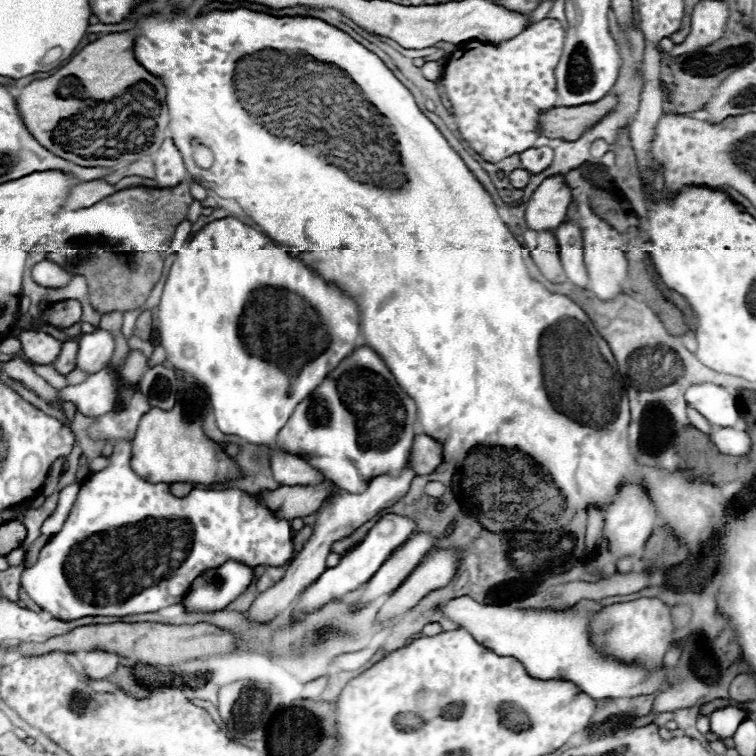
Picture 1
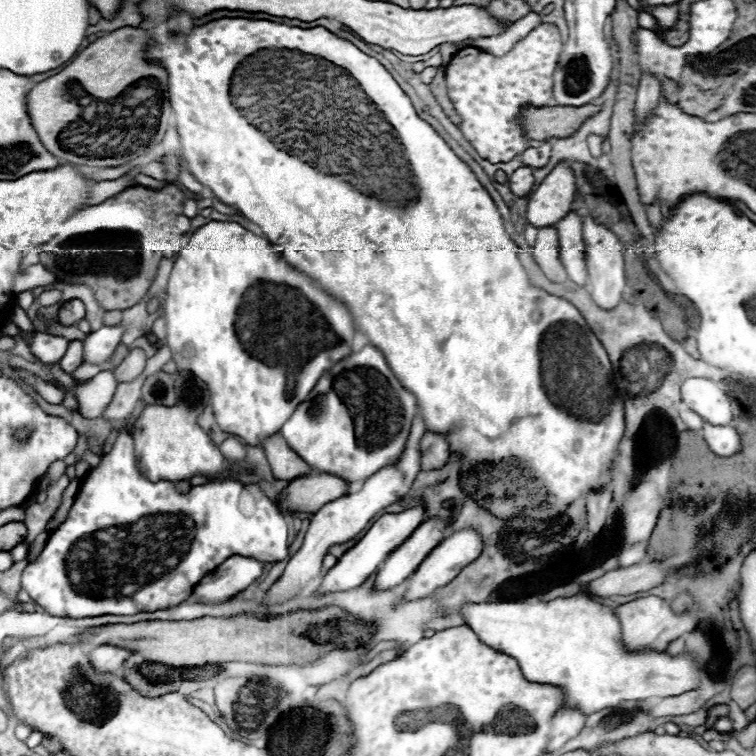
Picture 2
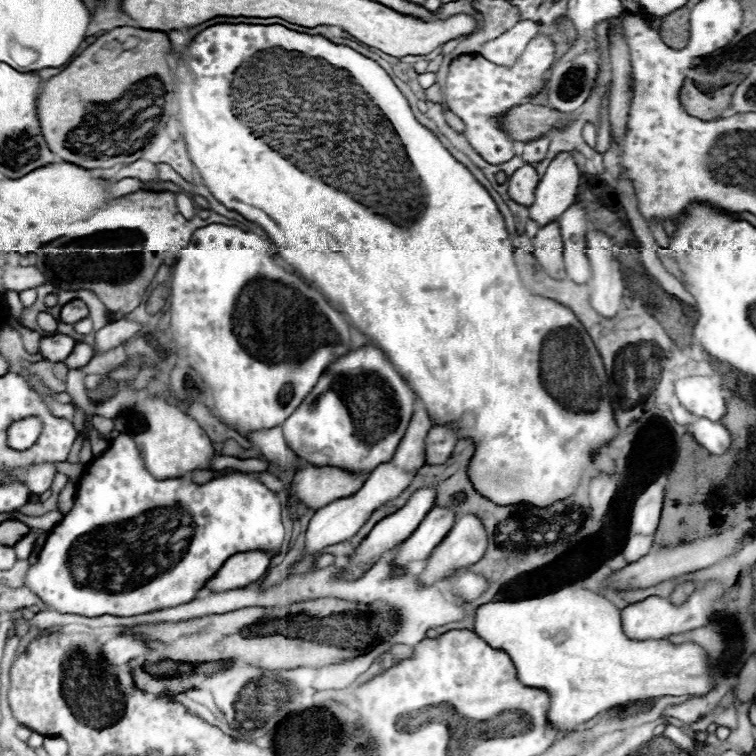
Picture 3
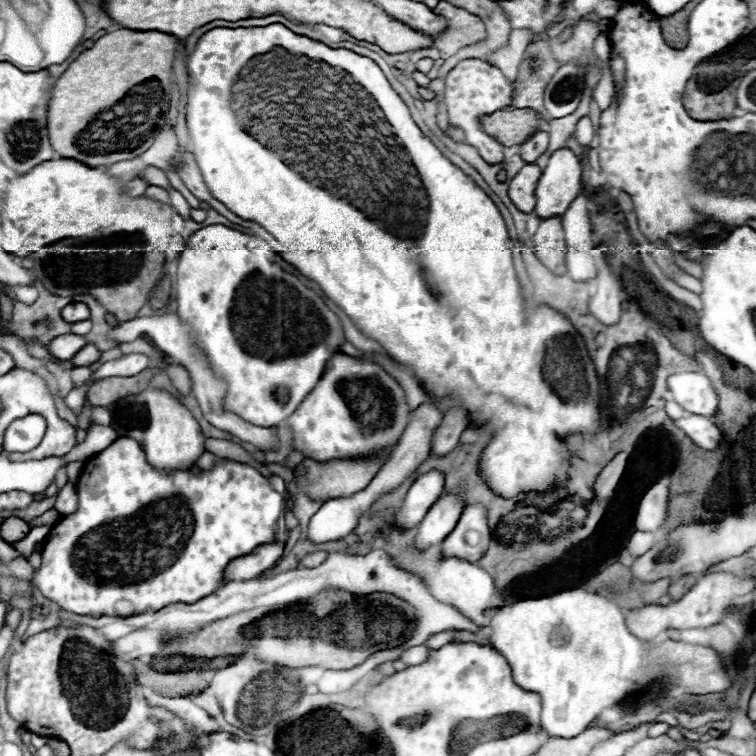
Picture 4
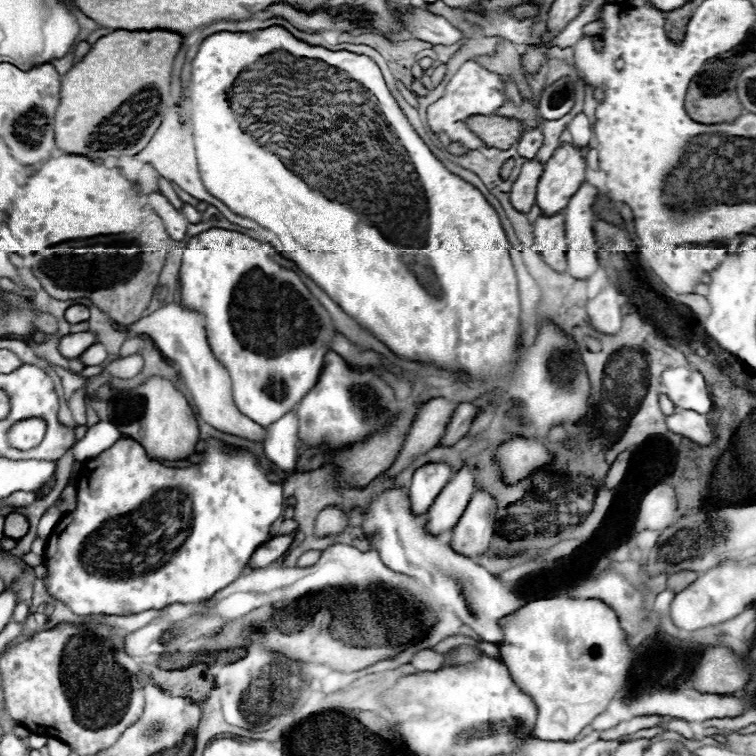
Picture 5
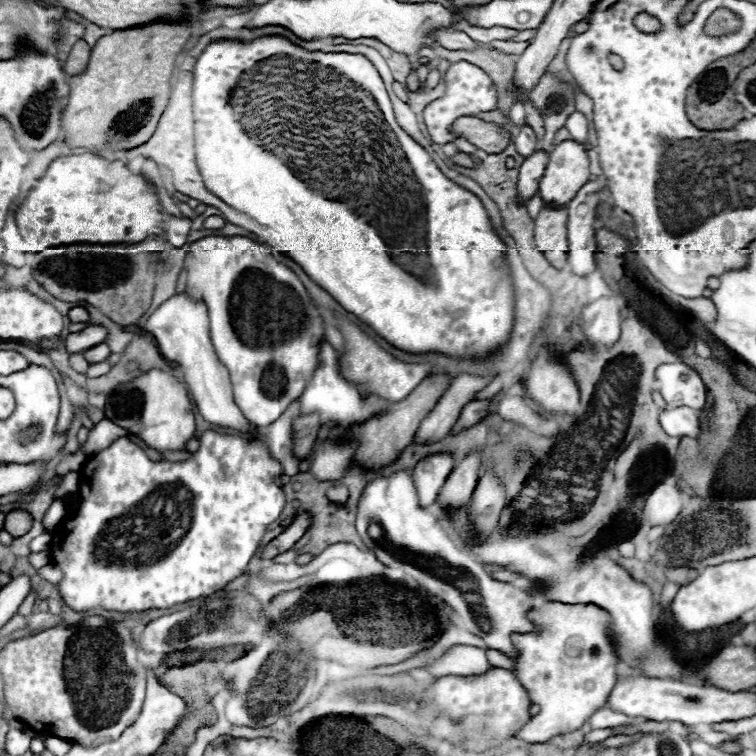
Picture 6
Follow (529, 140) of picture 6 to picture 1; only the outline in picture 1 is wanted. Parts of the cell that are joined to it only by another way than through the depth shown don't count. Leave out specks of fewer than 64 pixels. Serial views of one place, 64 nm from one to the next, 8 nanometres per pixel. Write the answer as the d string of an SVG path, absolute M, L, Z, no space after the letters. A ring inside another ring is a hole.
M542 146L542 148L530 148L526 152L520 154L520 162L524 170L530 170L530 174L540 174L544 172L554 158L554 150L550 146Z

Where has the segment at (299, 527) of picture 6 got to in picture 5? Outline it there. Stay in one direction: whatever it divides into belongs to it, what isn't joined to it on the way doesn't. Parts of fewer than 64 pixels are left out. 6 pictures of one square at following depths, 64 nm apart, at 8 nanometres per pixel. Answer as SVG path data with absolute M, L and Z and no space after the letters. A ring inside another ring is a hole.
M286 534L286 536L276 536L272 540L264 542L262 546L258 546L254 550L254 554L250 556L246 568L256 570L256 568L264 568L264 566L276 562L278 558L282 558L286 554L286 550L290 548L292 540L294 540L294 534Z

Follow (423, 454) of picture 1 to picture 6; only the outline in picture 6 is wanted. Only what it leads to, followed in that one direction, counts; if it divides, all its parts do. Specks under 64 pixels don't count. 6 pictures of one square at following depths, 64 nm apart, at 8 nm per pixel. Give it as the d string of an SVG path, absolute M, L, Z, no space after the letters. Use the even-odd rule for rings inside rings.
M488 400L468 402L468 404L462 408L456 424L452 426L452 434L460 434L462 430L468 430L468 428L474 426L476 422L480 422L480 420L486 416L486 410L488 410Z

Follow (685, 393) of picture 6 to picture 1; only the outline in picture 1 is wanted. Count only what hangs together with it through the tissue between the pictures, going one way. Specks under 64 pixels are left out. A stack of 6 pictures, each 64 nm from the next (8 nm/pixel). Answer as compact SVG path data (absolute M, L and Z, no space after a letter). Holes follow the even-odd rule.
M714 384L692 386L686 392L686 402L716 428L736 426L740 420L732 394L726 392L726 388L722 386L714 386Z

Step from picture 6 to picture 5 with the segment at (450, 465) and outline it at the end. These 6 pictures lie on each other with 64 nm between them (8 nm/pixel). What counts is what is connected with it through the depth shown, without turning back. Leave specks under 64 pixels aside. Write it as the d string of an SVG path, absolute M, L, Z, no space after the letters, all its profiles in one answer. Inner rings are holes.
M426 464L414 472L412 484L408 488L410 512L414 516L424 516L434 504L436 496L448 484L452 470L446 464Z

